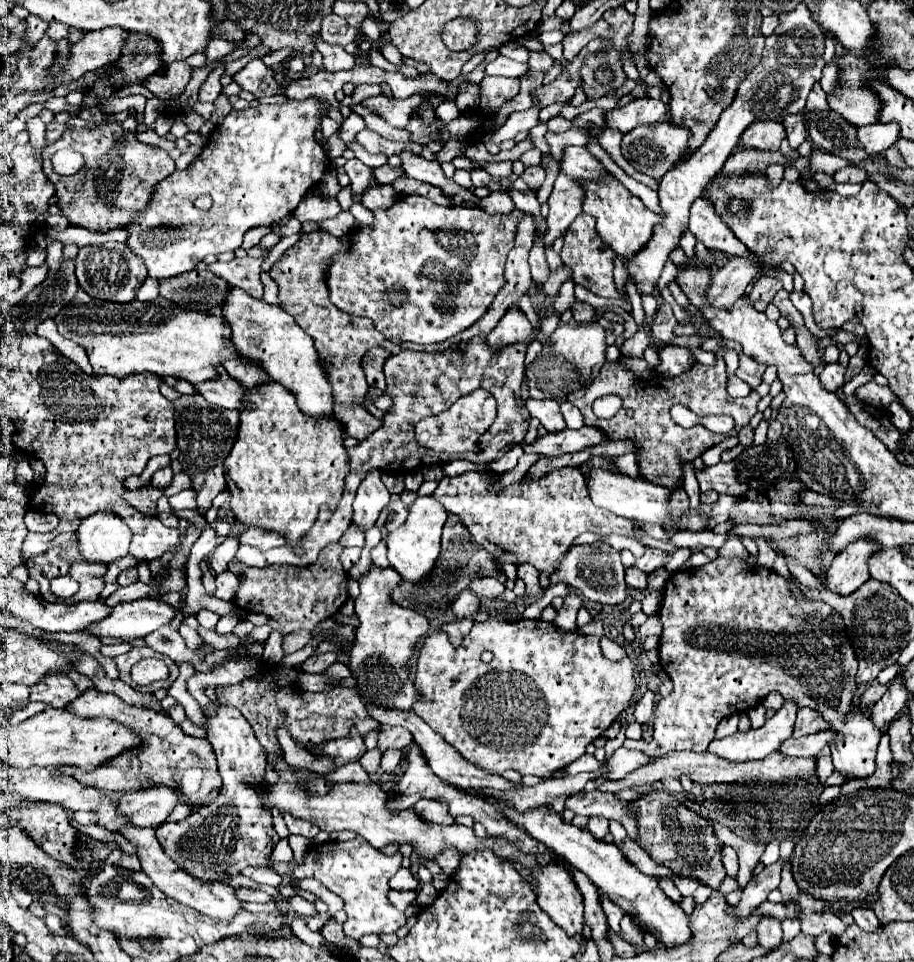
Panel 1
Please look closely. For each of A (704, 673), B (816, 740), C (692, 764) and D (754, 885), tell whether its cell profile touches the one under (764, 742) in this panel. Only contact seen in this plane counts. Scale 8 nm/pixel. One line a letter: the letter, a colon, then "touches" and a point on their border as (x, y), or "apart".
A: touches (793, 701)
B: touches (784, 741)
C: touches (739, 761)
D: apart

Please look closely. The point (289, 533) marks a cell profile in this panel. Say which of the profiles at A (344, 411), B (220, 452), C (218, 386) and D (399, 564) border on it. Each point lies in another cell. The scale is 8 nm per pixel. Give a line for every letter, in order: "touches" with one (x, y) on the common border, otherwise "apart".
A: touches (341, 423)
B: touches (231, 449)
C: touches (243, 400)
D: apart

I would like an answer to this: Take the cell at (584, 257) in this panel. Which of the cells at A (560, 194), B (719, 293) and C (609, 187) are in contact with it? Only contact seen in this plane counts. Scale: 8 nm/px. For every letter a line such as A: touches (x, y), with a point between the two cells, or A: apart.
A: touches (571, 222)
B: apart
C: touches (598, 233)

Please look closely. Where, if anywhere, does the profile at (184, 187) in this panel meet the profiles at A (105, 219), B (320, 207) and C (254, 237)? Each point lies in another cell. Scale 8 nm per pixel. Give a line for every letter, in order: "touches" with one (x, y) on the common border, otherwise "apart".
A: touches (151, 198)
B: touches (297, 206)
C: touches (250, 229)

